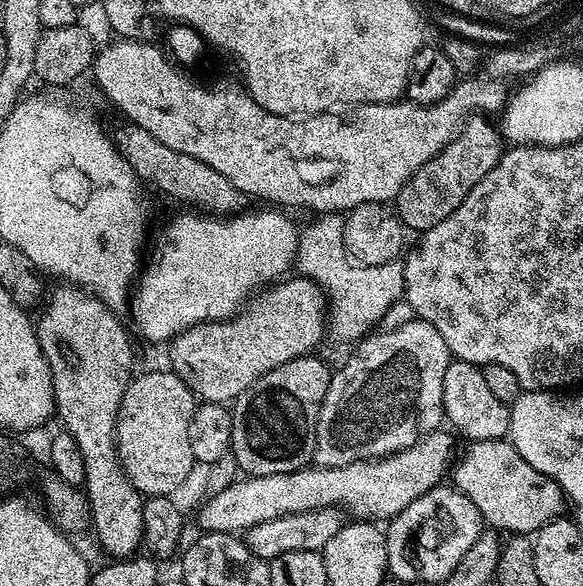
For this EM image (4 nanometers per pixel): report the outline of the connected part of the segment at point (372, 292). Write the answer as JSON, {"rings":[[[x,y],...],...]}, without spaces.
{"rings":[[[322,213],[301,228],[296,269],[303,277],[314,280],[331,299],[330,335],[340,343],[355,344],[381,324],[391,305],[403,298],[404,266],[395,261],[382,266],[367,267],[355,263],[345,247],[345,218],[338,213]]]}

